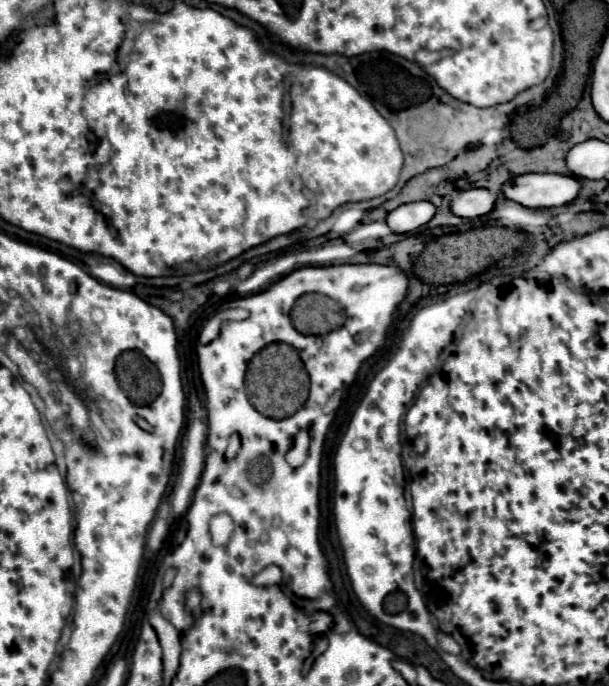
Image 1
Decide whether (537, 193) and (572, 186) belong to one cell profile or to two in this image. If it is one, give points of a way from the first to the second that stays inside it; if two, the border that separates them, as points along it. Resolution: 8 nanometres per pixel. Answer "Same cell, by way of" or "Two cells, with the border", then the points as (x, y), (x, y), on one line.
Same cell, by way of (554, 193)

